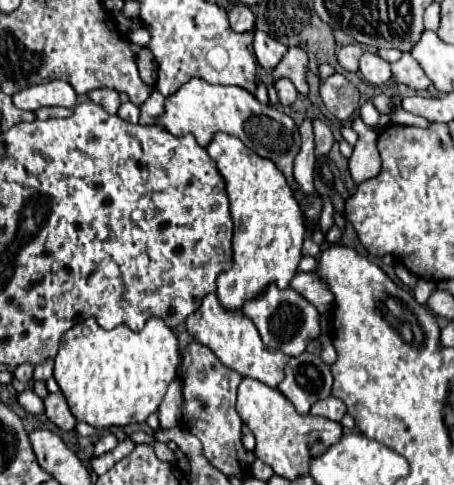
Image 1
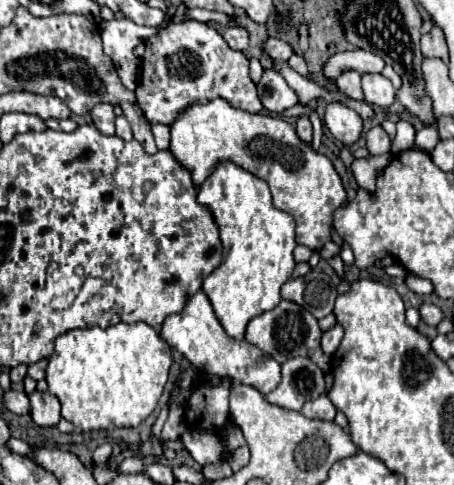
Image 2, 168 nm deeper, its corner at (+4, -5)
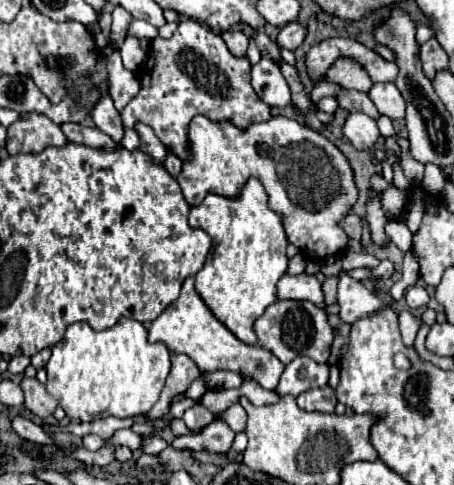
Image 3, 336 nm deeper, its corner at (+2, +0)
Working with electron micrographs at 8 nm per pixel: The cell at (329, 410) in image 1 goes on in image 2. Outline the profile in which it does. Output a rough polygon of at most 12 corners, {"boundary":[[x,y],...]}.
{"boundary":[[326,394],[308,400],[302,410],[306,418],[332,422],[336,408]]}

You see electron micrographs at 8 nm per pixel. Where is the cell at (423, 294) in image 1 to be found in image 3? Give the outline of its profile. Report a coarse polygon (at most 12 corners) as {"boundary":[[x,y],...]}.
{"boundary":[[400,311],[400,333],[406,345],[414,343],[420,317]]}

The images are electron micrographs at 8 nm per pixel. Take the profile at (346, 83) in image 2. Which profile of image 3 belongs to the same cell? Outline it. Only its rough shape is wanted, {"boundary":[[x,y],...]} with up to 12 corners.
{"boundary":[[340,89],[338,103],[346,111],[364,111],[372,119],[380,113],[368,93]]}

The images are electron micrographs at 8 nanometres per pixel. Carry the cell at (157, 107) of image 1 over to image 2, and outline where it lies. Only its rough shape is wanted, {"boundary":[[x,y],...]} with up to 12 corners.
{"boundary":[[154,124],[152,134],[158,150],[168,150],[168,126]]}

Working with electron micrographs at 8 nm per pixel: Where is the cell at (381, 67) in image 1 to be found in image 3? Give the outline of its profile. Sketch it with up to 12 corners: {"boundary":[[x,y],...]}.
{"boundary":[[374,83],[368,95],[382,115],[404,117],[394,83]]}

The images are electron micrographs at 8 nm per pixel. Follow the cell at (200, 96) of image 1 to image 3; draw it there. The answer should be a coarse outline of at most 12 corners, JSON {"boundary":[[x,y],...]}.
{"boundary":[[196,115],[176,179],[190,205],[258,177],[308,259],[344,251],[346,157],[284,115]]}

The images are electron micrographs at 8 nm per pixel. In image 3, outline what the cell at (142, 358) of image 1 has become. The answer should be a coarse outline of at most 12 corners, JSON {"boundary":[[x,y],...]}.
{"boundary":[[136,319],[72,323],[46,363],[70,419],[146,415],[170,351]]}

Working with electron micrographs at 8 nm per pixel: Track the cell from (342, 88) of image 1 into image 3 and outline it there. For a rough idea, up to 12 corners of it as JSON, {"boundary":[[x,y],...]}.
{"boundary":[[362,111],[348,113],[342,133],[356,149],[380,137],[376,121]]}

